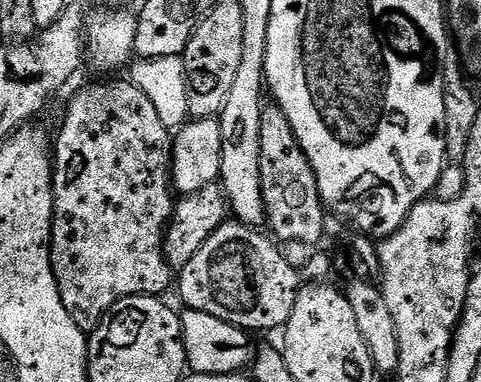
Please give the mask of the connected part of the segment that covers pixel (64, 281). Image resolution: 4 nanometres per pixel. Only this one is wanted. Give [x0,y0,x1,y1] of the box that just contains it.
[51,80,176,332]

